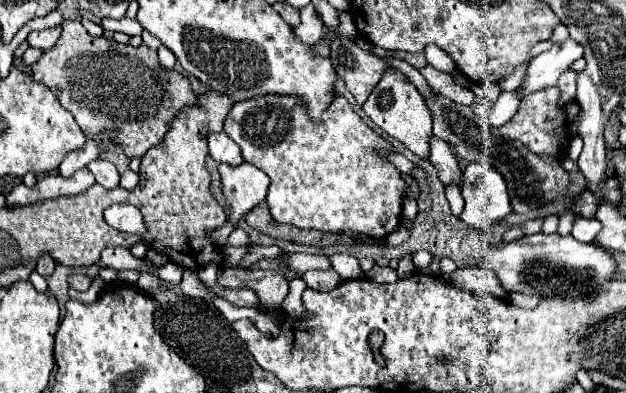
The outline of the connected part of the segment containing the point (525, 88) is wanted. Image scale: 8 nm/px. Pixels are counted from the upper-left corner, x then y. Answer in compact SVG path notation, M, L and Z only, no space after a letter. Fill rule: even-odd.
M567 39L561 45L553 45L549 51L537 55L529 67L527 73L519 85L519 97L527 97L535 91L547 89L551 85L557 85L559 75L571 67L577 59L583 57L583 47L575 43L573 39Z

